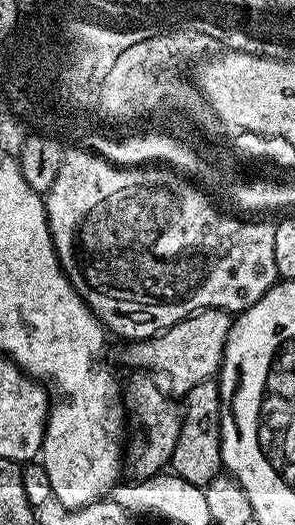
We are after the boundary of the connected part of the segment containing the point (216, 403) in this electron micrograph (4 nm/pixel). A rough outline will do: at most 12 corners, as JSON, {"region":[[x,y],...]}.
{"region":[[217,380],[186,393],[169,463],[204,487],[223,472]]}

